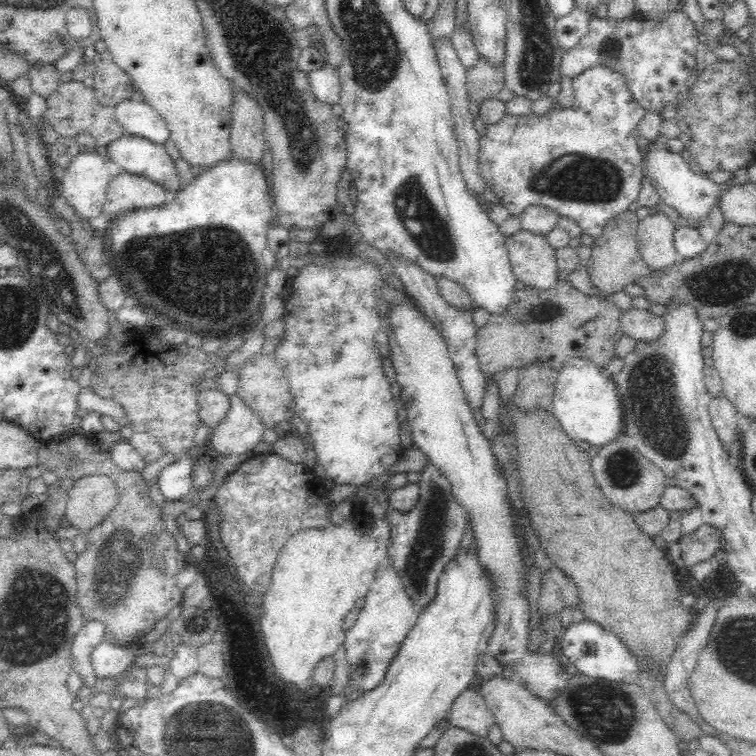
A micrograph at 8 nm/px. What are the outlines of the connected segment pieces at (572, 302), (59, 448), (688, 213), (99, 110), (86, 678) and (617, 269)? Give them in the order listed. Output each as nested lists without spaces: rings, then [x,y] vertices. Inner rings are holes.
[[[562,279],[556,289],[540,291],[536,288],[526,287],[524,290],[514,290],[510,302],[498,310],[490,312],[490,316],[483,327],[476,330],[476,356],[480,369],[484,374],[494,375],[498,370],[508,368],[524,368],[532,360],[547,360],[550,366],[556,369],[562,366],[564,360],[572,356],[590,359],[599,368],[609,366],[615,357],[615,343],[623,336],[620,328],[621,309],[612,301],[594,295],[586,295],[572,287],[570,282]]]
[[[74,434],[59,443],[41,444],[39,464],[45,470],[56,470],[60,476],[68,474],[74,479],[86,474],[102,474],[118,480],[123,473],[109,451],[95,448],[93,438],[89,439],[84,434]]]
[[[666,138],[650,141],[642,156],[644,174],[653,184],[661,199],[686,218],[698,220],[704,218],[725,184],[719,185],[708,179],[707,174],[694,173],[690,169],[690,161],[686,161],[681,153],[673,152]]]
[[[72,79],[68,82],[61,82],[46,99],[47,109],[42,116],[62,137],[73,137],[76,132],[85,130],[94,137],[96,145],[107,147],[112,141],[125,135],[123,127],[113,118],[113,108],[99,105],[94,100],[92,89],[86,87],[83,81]]]
[[[86,620],[70,642],[71,670],[82,679],[82,686],[94,690],[97,676],[92,660],[93,650],[102,643],[104,625],[96,620]]]
[[[626,211],[610,220],[603,227],[603,234],[594,239],[592,255],[586,261],[586,269],[593,286],[600,292],[613,294],[622,291],[626,284],[636,283],[638,278],[649,272],[637,250],[636,234],[639,222],[634,213]]]

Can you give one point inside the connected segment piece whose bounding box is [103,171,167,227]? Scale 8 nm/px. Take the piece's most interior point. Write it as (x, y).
(126, 193)

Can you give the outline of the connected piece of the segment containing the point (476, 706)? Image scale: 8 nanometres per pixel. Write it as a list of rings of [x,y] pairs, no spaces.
[[[474,686],[467,687],[456,696],[451,705],[451,714],[452,727],[472,730],[478,736],[488,736],[489,730],[495,724],[484,698]]]

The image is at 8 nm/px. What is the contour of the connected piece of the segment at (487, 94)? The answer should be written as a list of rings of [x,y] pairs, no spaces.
[[[484,59],[473,69],[467,70],[467,91],[469,100],[482,104],[484,101],[496,99],[498,92],[505,88],[505,68],[490,67]]]

